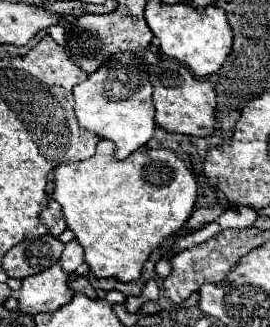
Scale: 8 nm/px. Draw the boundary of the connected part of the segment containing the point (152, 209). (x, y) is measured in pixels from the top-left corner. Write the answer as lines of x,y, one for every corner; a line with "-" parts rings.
101,139
95,155
85,161
63,163
53,171
55,191
53,197
63,207
67,227
75,231
77,241
85,249
85,263
95,277
119,277
129,283
141,277
143,263
151,251
173,231
181,229
193,213
197,201
197,181
179,155
171,149
137,149
127,159
115,159
115,145

